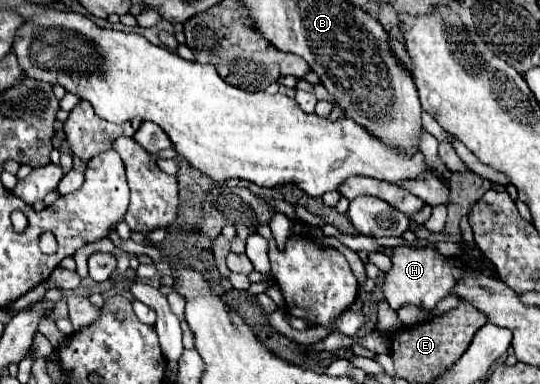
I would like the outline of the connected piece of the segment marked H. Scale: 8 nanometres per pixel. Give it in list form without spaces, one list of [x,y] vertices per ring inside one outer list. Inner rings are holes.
[[[400,244],[392,248],[392,268],[384,274],[382,280],[382,294],[392,310],[398,310],[402,304],[416,304],[426,310],[432,310],[442,298],[446,298],[456,284],[452,276],[452,268],[448,260],[434,250],[432,244],[428,246],[412,246]]]

